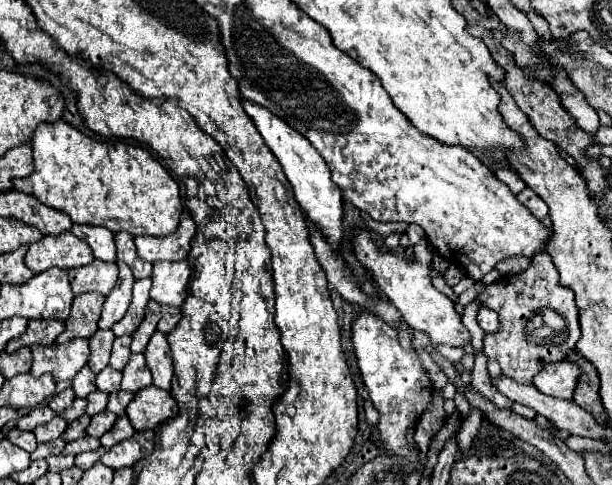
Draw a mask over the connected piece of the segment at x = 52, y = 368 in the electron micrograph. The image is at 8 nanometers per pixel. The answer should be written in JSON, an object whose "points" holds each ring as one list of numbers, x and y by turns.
{"points":[[71,339,65,345,33,345,33,367,31,375,41,377,45,373,55,379,73,379,81,367,87,365,89,359,89,341,87,339]]}

